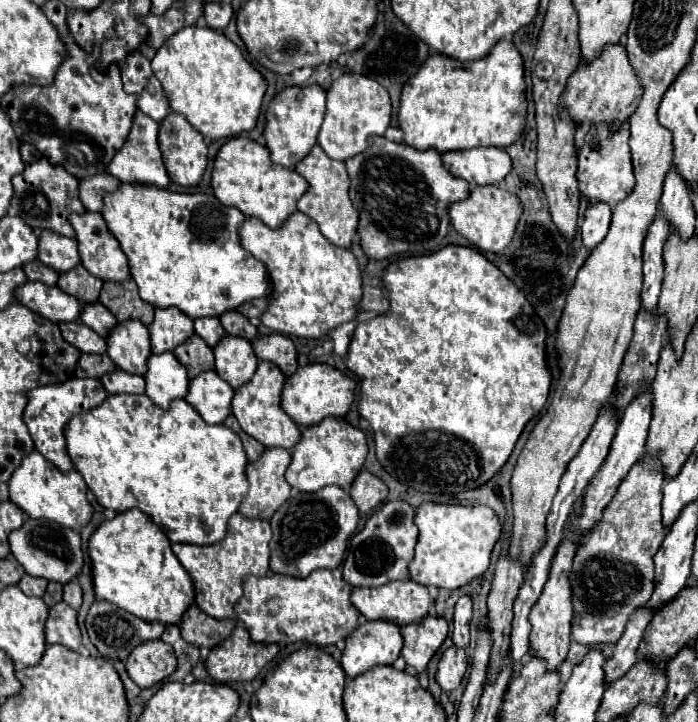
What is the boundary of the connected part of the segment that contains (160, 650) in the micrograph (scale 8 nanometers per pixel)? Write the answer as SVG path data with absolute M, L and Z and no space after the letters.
M161 639L143 643L135 647L135 651L127 659L129 677L141 687L149 689L157 683L163 683L177 667L177 657L171 645Z

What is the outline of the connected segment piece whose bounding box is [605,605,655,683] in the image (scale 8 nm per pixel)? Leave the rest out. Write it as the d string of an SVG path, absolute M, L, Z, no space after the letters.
M645 605L645 607L639 607L633 613L633 619L629 619L623 637L617 641L617 647L615 647L613 655L605 663L607 683L611 683L613 679L623 677L625 671L629 671L633 667L633 663L637 661L637 649L639 649L639 643L643 639L643 633L645 633L647 625L651 623L653 613L655 611L649 611L649 607Z

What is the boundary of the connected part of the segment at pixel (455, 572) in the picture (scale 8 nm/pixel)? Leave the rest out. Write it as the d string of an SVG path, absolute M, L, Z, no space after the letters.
M423 503L415 513L415 525L419 527L419 539L415 545L415 557L409 563L411 579L425 587L439 589L457 589L473 579L481 577L491 565L491 551L501 537L501 523L493 509L485 505L439 505L439 503Z

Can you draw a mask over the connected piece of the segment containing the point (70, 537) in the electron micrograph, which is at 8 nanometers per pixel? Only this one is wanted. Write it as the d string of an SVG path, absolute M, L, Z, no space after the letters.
M27 519L25 525L9 535L11 553L25 567L25 571L33 577L43 577L47 581L57 581L61 585L75 579L83 565L85 553L81 545L81 535L69 527L61 527L59 523L49 523L45 519Z

